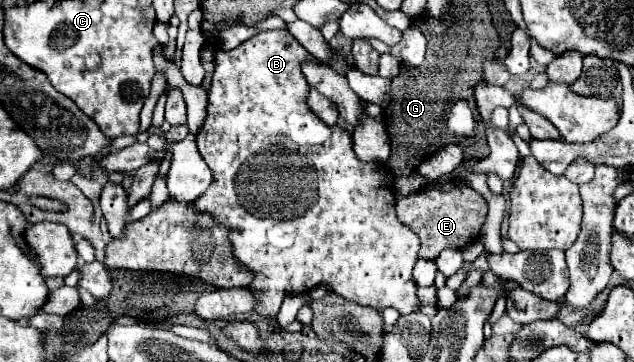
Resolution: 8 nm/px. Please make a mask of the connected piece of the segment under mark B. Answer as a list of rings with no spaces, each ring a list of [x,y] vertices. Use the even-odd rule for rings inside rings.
[[[268,30],[268,32],[258,32],[256,36],[252,36],[250,40],[242,42],[238,48],[234,50],[216,50],[216,68],[214,68],[214,76],[212,76],[212,88],[208,92],[208,116],[200,128],[200,132],[196,134],[196,142],[198,142],[198,150],[202,154],[202,158],[206,160],[206,164],[210,166],[210,170],[214,172],[214,182],[210,184],[210,188],[194,202],[196,210],[206,210],[214,216],[216,222],[224,224],[230,228],[230,242],[234,246],[234,256],[248,268],[252,268],[256,272],[256,278],[252,280],[250,288],[254,286],[256,290],[262,290],[266,294],[262,296],[262,302],[258,304],[256,312],[266,316],[268,310],[274,308],[278,296],[286,296],[286,294],[302,294],[306,290],[312,290],[320,284],[330,286],[338,296],[352,300],[356,304],[362,306],[372,306],[376,310],[384,310],[388,306],[396,308],[400,314],[410,314],[420,310],[422,302],[416,296],[416,282],[412,278],[412,270],[414,264],[418,260],[418,250],[420,250],[420,240],[418,236],[404,226],[398,218],[396,218],[396,198],[392,192],[392,172],[386,164],[366,164],[360,162],[352,150],[352,134],[346,132],[340,126],[324,126],[324,122],[320,122],[320,118],[316,118],[316,114],[312,114],[312,110],[308,110],[308,82],[300,70],[300,62],[308,62],[314,56],[294,38],[290,36],[290,32],[282,32],[282,30]]]

